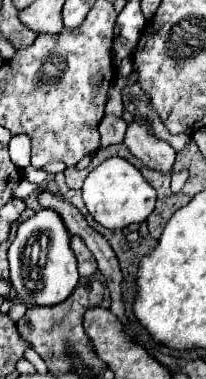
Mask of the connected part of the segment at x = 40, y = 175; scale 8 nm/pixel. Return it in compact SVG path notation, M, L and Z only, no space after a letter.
M28 166L26 170L22 170L22 176L24 176L28 182L32 182L32 184L42 184L42 182L48 178L48 172L38 170L38 168L34 168L34 166Z

